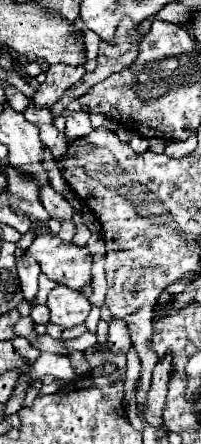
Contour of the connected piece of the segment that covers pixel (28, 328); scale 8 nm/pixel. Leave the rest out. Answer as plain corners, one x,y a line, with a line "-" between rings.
20,318
16,322
16,334
18,336
24,336
28,340
34,340
36,338
36,332
34,332
34,322
32,318

